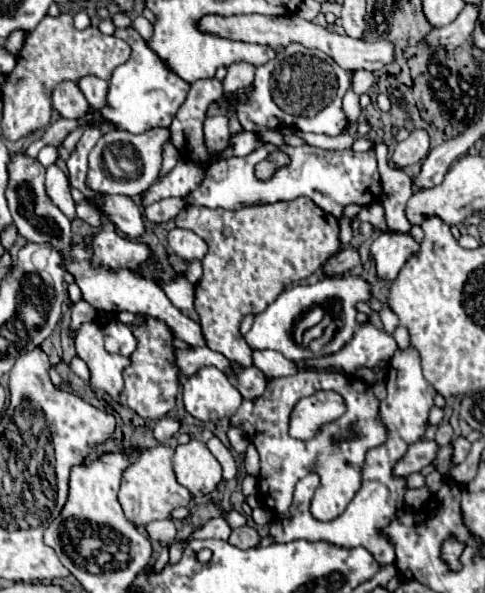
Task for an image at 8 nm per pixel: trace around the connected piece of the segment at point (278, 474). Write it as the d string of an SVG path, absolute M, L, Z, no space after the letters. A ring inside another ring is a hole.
M298 373L292 377L270 379L266 391L252 401L244 401L238 413L232 417L232 423L242 425L248 439L256 445L260 453L260 477L262 483L262 503L276 511L286 513L292 501L294 485L308 473L320 475L320 487L312 499L312 515L320 521L336 519L346 505L354 499L362 485L362 469L366 463L366 453L374 447L380 447L388 439L386 425L378 419L380 401L372 393L372 387L362 383L352 375L318 375L318 373ZM308 381L314 381L314 391L318 389L334 389L344 397L346 413L326 423L312 439L294 439L290 437L290 415L294 409L294 387L306 387L298 391L298 399L308 395Z

